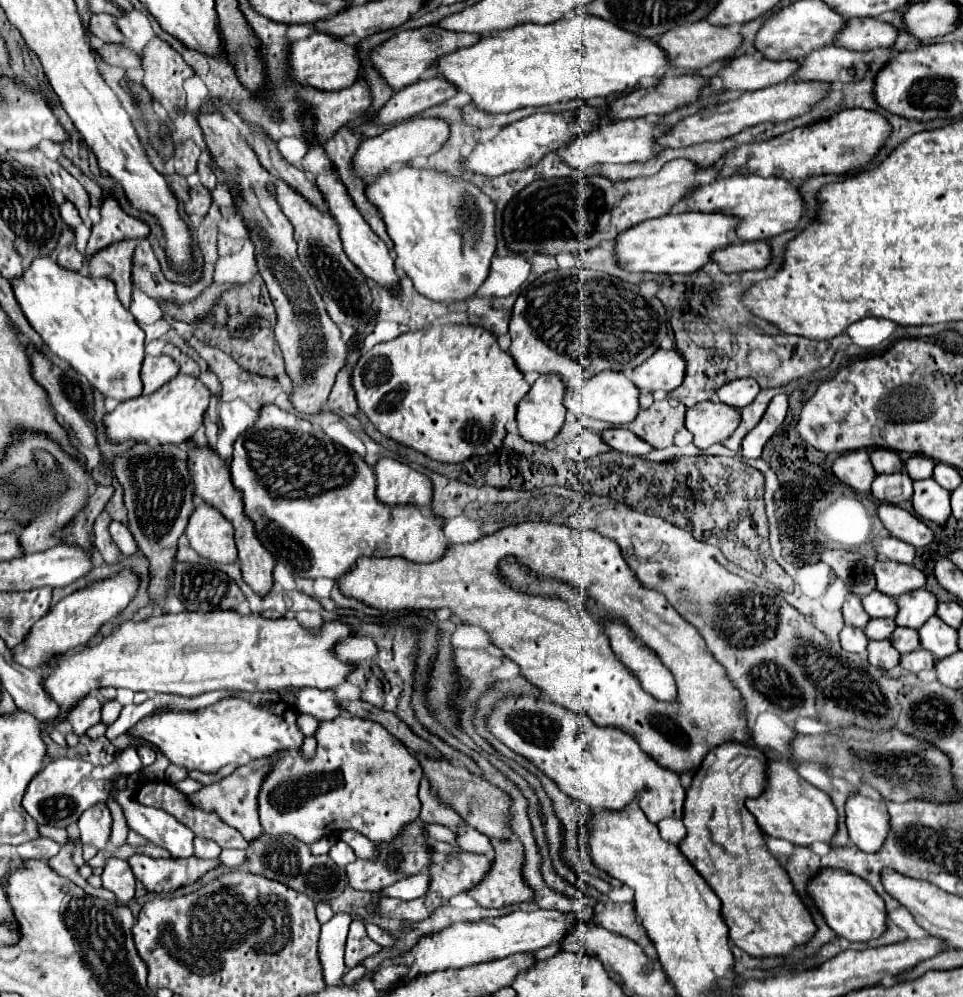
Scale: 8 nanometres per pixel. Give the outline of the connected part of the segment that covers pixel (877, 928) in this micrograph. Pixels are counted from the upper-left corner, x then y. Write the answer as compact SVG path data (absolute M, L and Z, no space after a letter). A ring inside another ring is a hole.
M828 868L820 872L812 882L808 884L808 892L814 898L818 910L824 914L826 924L842 938L850 942L870 942L880 938L888 930L888 912L884 900L874 892L874 888L860 880L858 876L852 876L850 872L840 872L838 868Z

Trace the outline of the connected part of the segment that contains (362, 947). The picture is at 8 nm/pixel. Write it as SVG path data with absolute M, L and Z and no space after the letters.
M362 918L352 920L348 940L346 940L346 968L354 968L354 966L362 964L364 958L378 954L380 950L382 950L382 946L368 938L364 920Z

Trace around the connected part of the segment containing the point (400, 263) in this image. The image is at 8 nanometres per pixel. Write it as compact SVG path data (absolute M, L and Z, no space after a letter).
M404 164L398 170L386 170L376 176L376 180L366 186L366 198L378 208L386 224L386 232L394 242L394 266L406 272L416 292L434 302L454 302L474 296L476 290L486 282L490 274L490 262L496 254L496 202L480 192L478 186L442 170L426 170Z

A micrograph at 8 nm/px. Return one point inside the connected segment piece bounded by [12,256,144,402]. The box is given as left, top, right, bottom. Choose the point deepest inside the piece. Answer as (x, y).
(81, 320)

